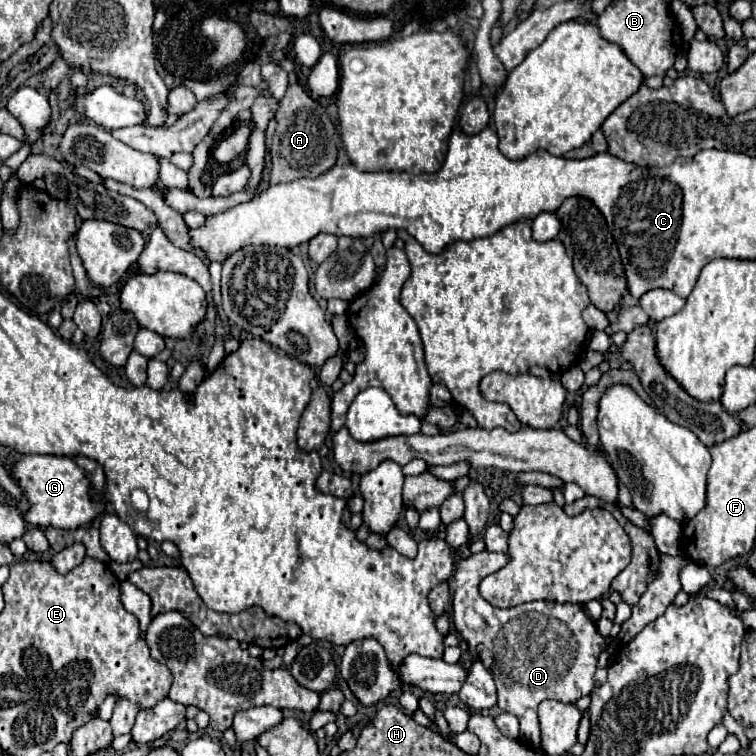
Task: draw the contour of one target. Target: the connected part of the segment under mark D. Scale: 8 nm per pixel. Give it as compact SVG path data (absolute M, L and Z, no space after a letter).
M484 550L456 564L456 572L452 578L452 584L456 584L454 600L452 600L452 610L454 610L452 622L458 634L468 642L470 650L476 650L482 664L490 670L498 688L500 710L514 714L520 720L520 738L532 746L538 746L540 744L540 728L538 728L538 716L536 716L538 704L548 698L564 704L574 704L578 698L588 696L594 690L594 672L600 656L602 636L598 634L596 624L590 618L586 618L584 608L580 604L556 604L556 602L536 600L508 610L490 606L478 594L478 586L488 572L498 570L500 564L506 564L508 560L510 560L508 554L496 554L496 552Z

